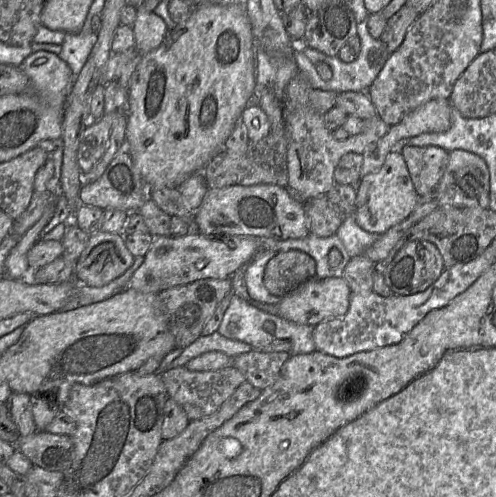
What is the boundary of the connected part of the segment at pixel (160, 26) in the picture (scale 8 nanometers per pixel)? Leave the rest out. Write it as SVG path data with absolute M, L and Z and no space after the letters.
M137 10L136 20L131 28L135 37L135 49L141 54L158 48L168 32L162 18L145 10Z

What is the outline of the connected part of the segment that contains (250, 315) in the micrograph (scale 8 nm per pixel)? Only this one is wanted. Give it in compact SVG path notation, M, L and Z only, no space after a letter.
M243 265L230 277L232 291L235 295L232 296L217 331L228 339L247 343L253 349L263 348L275 340L289 340L292 345L292 353L306 354L315 351L316 347L313 339L313 329L315 326L290 322L279 315L266 313L249 302L249 295L244 281L244 271L246 268L247 265Z

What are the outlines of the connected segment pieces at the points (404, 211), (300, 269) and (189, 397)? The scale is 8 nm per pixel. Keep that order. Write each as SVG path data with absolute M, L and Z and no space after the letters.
M395 149L388 154L380 169L362 177L358 182L354 217L364 230L383 234L407 219L418 200L419 196L415 191L404 157L399 149Z
M288 250L277 253L268 261L263 284L272 295L282 298L314 277L315 260L305 252Z
M179 366L163 372L160 377L168 397L183 408L189 421L213 414L246 381L245 376L234 366L210 371L190 371L185 366Z

